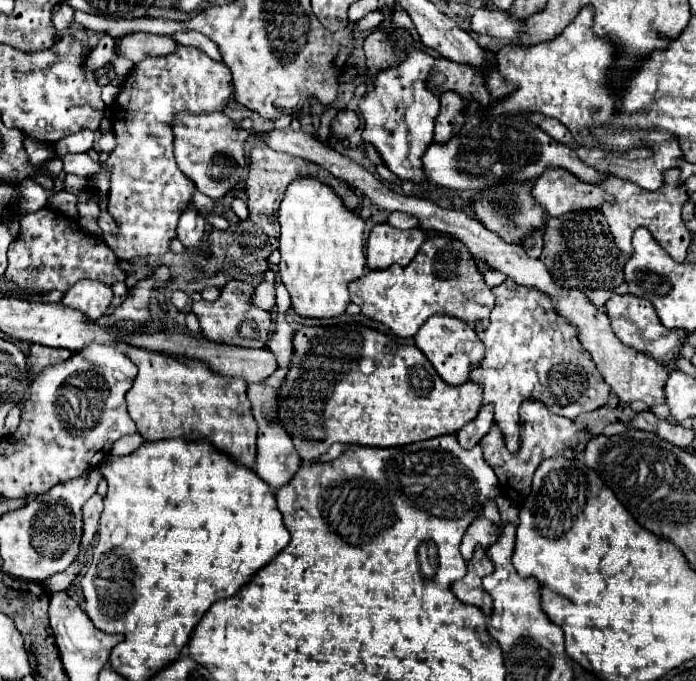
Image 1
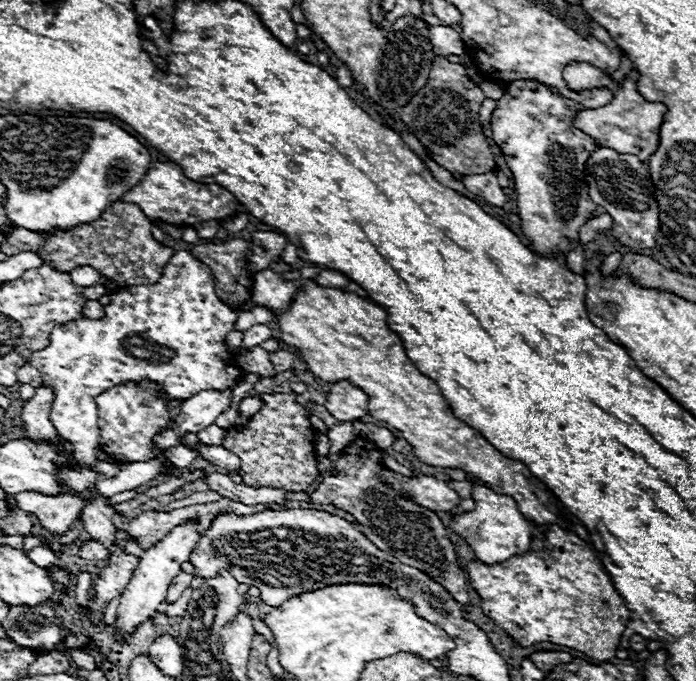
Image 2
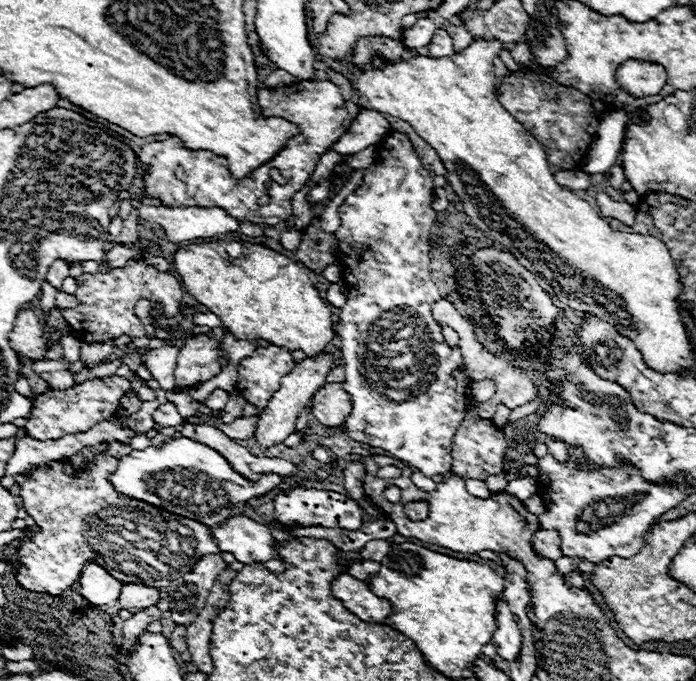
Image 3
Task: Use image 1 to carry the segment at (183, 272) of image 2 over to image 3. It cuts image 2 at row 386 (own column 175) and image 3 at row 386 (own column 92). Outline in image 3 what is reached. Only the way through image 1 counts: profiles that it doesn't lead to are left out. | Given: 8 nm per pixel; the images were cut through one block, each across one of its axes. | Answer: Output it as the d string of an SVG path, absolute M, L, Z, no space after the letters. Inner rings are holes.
M178 326L164 328L164 330L174 334L170 340L164 340L164 342L174 342L174 344L164 344L156 350L148 350L142 356L142 364L150 370L152 378L158 380L162 390L174 390L174 368L176 368L178 352L186 342L186 330L182 330Z

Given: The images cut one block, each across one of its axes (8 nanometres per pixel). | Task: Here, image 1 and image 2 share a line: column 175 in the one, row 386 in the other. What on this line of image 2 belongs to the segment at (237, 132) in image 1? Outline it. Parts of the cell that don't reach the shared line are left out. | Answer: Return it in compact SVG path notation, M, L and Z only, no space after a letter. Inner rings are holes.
M142 382L140 386L136 384L124 384L124 386L116 386L106 390L104 394L98 396L98 428L100 428L100 444L108 446L108 454L118 454L116 458L122 462L148 462L154 458L154 452L150 450L150 438L164 428L170 422L170 412L168 412L168 404L164 402L164 398L156 398L154 396L156 388L154 384Z

